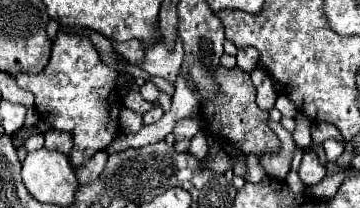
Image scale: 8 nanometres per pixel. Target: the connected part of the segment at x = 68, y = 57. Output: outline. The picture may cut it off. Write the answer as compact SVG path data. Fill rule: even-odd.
M77 34L57 36L57 40L53 42L51 60L43 72L17 76L17 84L23 90L31 90L35 94L35 106L39 116L53 126L51 130L45 132L45 148L51 152L57 150L67 158L71 152L71 164L79 166L75 168L75 174L80 184L91 184L104 170L108 154L99 150L103 150L113 140L113 134L119 130L119 112L123 104L115 94L117 78L119 72L117 70L113 72L113 68L101 62L89 38ZM81 164L85 165L81 166Z

